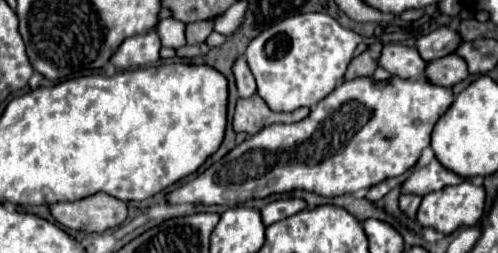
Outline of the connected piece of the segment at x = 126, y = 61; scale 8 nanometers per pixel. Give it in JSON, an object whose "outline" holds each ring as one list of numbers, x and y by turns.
{"outline":[[152,29,148,33,140,33,140,35,132,35,124,39,110,61,118,69,140,67,140,65,158,61,160,59,158,51,160,51,160,39,158,39,158,33]]}

